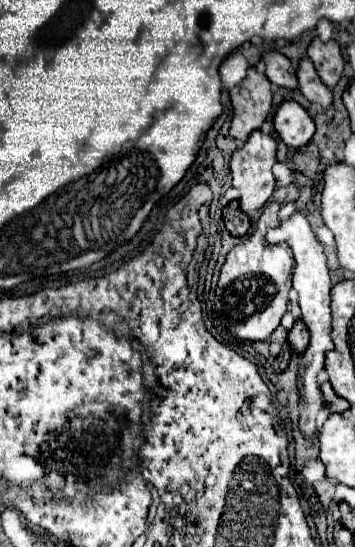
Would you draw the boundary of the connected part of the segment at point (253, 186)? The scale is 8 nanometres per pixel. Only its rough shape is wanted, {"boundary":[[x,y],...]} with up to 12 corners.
{"boundary":[[262,131],[232,153],[240,209],[272,195],[276,141]]}

